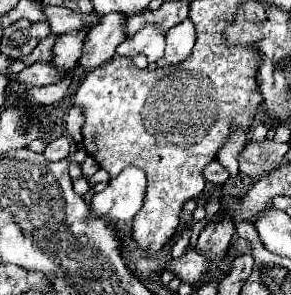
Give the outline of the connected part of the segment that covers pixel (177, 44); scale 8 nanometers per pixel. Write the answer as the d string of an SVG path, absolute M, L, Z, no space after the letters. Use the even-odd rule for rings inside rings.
M190 19L168 29L166 31L166 53L162 59L156 61L158 67L176 65L176 63L184 61L192 53L194 39L196 39L196 33L194 33L194 25Z

